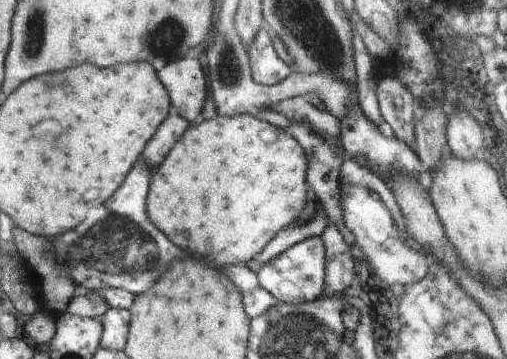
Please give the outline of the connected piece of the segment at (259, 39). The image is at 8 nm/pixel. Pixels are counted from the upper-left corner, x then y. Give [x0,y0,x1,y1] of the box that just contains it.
[247,27,293,86]

